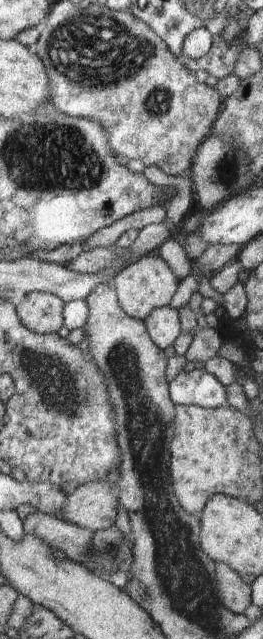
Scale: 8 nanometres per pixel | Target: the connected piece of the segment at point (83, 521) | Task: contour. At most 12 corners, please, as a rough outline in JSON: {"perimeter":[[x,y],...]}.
{"perimeter":[[109,482],[77,486],[62,512],[98,532],[115,524]]}

